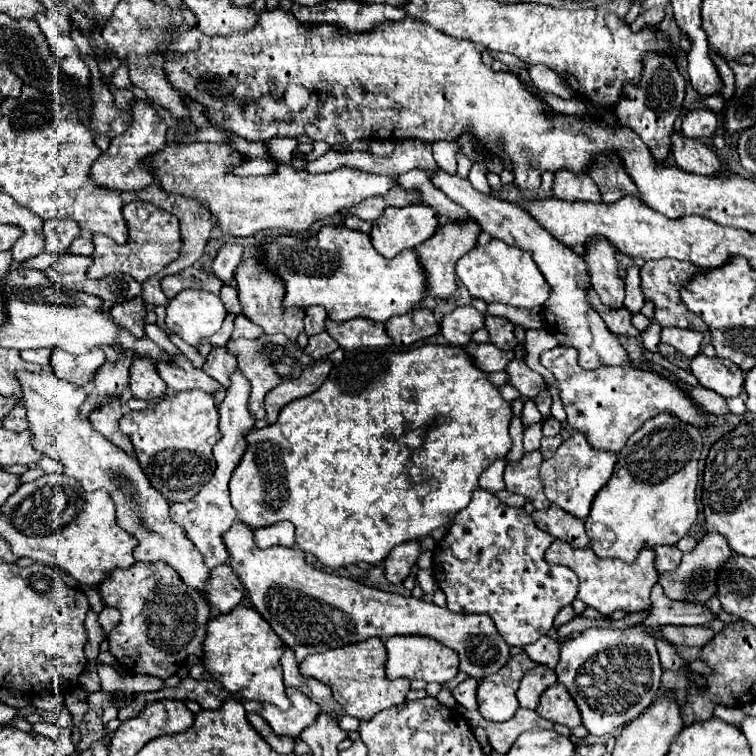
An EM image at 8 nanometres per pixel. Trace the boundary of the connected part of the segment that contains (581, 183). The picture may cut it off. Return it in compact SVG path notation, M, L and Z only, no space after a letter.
M566 169L554 175L552 191L556 197L568 201L592 201L592 203L600 201L600 191L596 183L590 179L590 175L576 175Z

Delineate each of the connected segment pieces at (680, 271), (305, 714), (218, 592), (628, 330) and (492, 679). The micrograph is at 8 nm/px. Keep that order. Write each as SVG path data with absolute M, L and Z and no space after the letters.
M658 259L658 261L648 261L642 269L640 269L640 279L642 279L642 293L646 299L654 301L656 305L656 321L662 327L680 327L680 329L694 329L704 333L704 321L700 321L700 317L696 317L694 313L690 313L684 303L680 301L680 285L684 285L684 281L688 281L688 275L698 273L700 267L688 263L688 261L676 261L676 259Z
M286 689L286 695L292 703L288 711L280 711L276 705L260 703L260 701L252 701L252 703L244 701L244 707L246 711L254 711L262 715L274 733L296 739L302 733L302 729L306 729L316 719L316 715L320 713L320 705L308 699L300 689Z
M218 565L206 579L206 597L216 613L228 613L244 597L244 587L232 569Z
M594 289L588 291L588 301L590 305L596 307L596 311L600 313L600 317L606 321L608 329L616 335L624 335L624 337L638 337L638 329L630 323L630 313L622 307L622 309L608 309L606 305L600 303L600 299L596 297Z
M524 651L508 659L508 663L494 675L480 679L476 699L478 711L486 721L508 721L518 709L516 689L520 679L538 667L540 663L532 661Z

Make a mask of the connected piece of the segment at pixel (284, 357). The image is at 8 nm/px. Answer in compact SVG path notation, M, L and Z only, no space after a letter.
M282 333L278 335L264 335L258 339L230 339L226 343L228 353L236 355L238 359L238 369L244 373L244 377L250 381L252 389L250 389L250 399L248 399L248 411L254 415L254 419L264 419L264 397L270 389L274 389L276 385L296 379L304 367L308 367L312 363L312 359L296 345L292 343L288 337L284 337Z

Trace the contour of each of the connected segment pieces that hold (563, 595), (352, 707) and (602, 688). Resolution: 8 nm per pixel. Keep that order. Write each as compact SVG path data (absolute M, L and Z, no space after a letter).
M476 489L472 501L456 517L442 541L434 549L432 573L446 593L446 607L452 613L484 613L490 615L498 633L510 647L524 647L538 641L552 627L554 617L566 605L570 605L578 593L578 577L568 567L548 565L544 551L554 541L552 535L540 531L524 509L504 505L494 493Z
M368 639L356 645L346 645L340 649L330 649L328 653L318 653L306 657L300 663L300 673L304 677L314 677L326 683L332 689L332 697L344 707L344 711L360 721L372 719L378 711L390 709L406 701L406 693L410 691L408 679L390 681L384 673L386 663L386 647L382 639Z
M660 583L652 587L652 607L648 617L626 629L596 627L586 629L578 637L568 637L560 647L560 663L556 665L558 683L562 683L582 713L582 725L592 735L616 733L644 709L652 705L660 689L660 661L654 645L652 629L666 625L708 625L712 613L700 603L674 601L664 597Z

